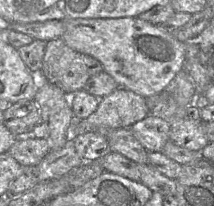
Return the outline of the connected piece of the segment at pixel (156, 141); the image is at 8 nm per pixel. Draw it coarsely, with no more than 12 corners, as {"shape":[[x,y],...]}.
{"shape":[[148,115],[128,129],[148,152],[162,152],[171,125]]}

